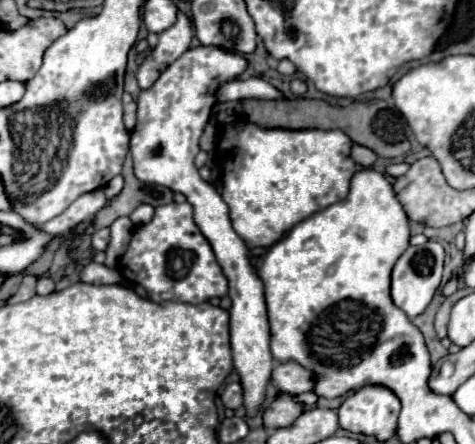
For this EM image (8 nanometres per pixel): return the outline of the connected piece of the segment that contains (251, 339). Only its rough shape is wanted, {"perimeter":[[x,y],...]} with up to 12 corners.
{"perimeter":[[198,45],[138,95],[134,175],[186,195],[230,283],[230,345],[254,415],[274,359],[264,287],[196,165],[242,53]]}

